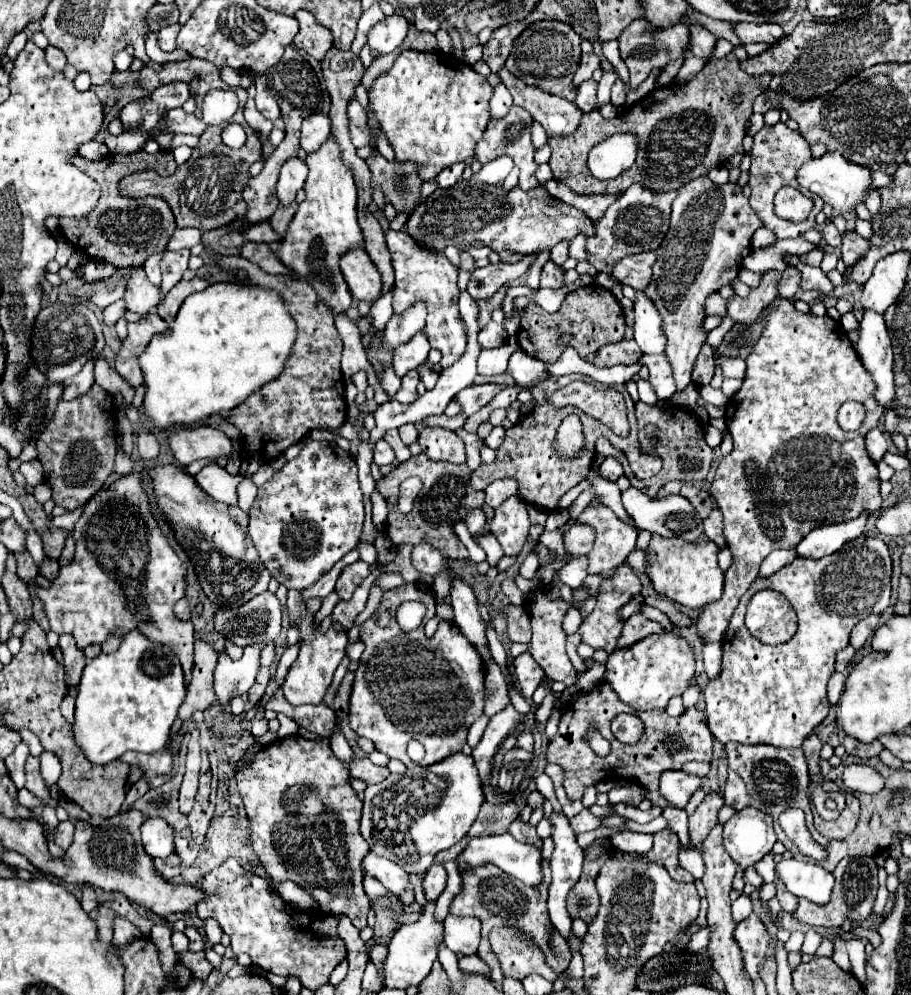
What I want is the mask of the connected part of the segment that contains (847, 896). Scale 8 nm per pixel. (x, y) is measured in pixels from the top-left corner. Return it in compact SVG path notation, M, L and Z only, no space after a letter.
M857 856L857 858L843 858L835 872L835 886L833 886L833 894L831 894L831 900L823 906L815 904L815 902L809 902L809 900L803 900L799 898L799 908L793 916L797 916L799 922L803 924L809 924L809 926L823 926L827 930L833 932L833 940L835 940L835 954L833 954L833 960L835 964L841 968L841 970L851 970L851 964L849 964L849 958L847 958L847 950L845 950L845 936L843 936L843 930L841 926L845 924L845 918L851 922L851 924L861 924L865 922L871 912L873 912L873 904L875 904L875 896L877 896L877 888L879 888L879 882L877 882L877 864L871 856Z

